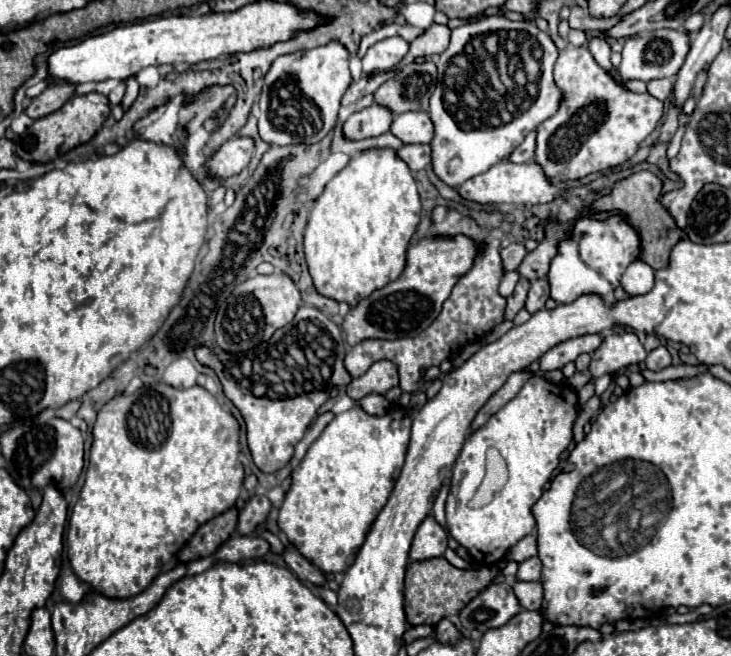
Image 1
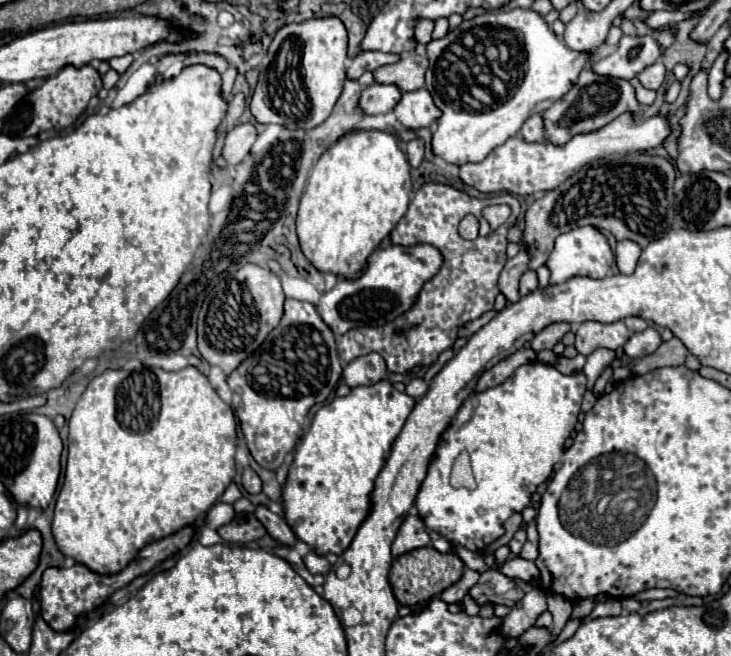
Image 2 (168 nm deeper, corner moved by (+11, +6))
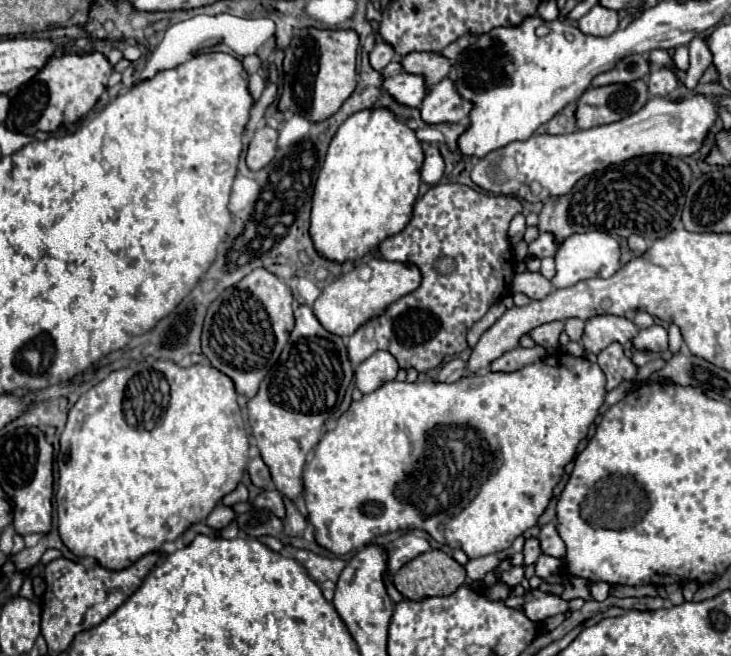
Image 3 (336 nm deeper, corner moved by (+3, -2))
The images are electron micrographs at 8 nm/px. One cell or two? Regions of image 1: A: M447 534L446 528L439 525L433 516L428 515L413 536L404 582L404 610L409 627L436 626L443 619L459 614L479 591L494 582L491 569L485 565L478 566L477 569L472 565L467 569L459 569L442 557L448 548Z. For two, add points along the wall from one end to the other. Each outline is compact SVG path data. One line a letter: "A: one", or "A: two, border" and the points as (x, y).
A: two, border (441, 556), (434, 556), (423, 560), (412, 560), (410, 562)

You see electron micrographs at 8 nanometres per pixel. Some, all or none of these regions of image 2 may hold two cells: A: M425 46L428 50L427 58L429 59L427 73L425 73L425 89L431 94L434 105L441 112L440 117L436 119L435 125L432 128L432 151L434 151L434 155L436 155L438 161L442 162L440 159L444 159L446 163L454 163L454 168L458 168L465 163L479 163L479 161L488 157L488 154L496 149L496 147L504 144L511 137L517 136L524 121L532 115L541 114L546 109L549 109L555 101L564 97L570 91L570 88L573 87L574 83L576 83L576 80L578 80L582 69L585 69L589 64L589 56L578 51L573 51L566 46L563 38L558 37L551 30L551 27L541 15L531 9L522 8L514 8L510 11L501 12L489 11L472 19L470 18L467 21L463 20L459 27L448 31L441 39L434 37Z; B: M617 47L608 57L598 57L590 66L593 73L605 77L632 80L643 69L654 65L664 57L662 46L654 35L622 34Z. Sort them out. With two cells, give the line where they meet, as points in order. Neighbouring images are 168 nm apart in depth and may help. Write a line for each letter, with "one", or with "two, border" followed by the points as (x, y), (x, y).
A: one
B: one

